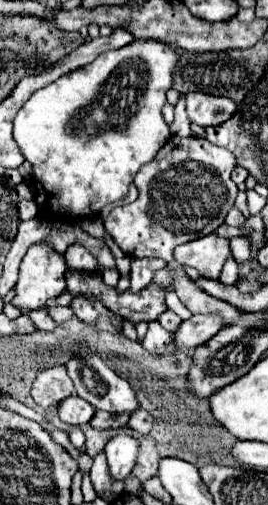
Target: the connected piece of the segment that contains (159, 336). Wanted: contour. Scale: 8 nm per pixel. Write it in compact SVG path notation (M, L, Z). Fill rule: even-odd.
M153 321L153 323L149 323L149 331L147 331L145 339L141 341L141 345L147 351L151 351L153 355L163 355L163 353L167 353L169 341L171 341L171 333L167 329L163 329L157 321Z

